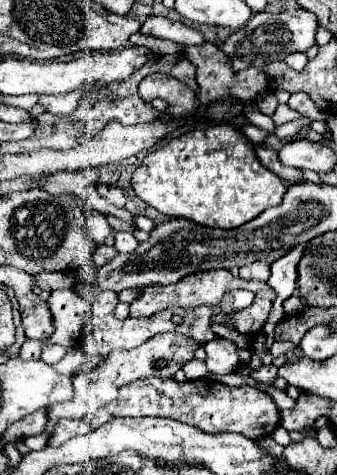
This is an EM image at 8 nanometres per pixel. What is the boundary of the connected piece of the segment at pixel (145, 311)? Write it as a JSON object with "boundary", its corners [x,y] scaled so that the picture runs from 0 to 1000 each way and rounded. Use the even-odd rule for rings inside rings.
{"boundary":[[[644,566],[644,571],[596,571],[596,575],[573,575],[573,579],[555,579],[549,587],[513,596],[513,600],[454,600],[454,604],[430,604],[412,625],[389,638],[389,667],[448,667],[460,663],[466,655],[484,655],[484,651],[501,651],[501,646],[596,646],[596,642],[620,642],[620,646],[638,646],[662,617],[668,613],[691,613],[691,608],[721,608],[733,600],[739,613],[751,613],[757,621],[798,604],[792,596],[763,596],[763,592],[721,592],[709,583],[697,583],[685,571],[674,566]]]}

